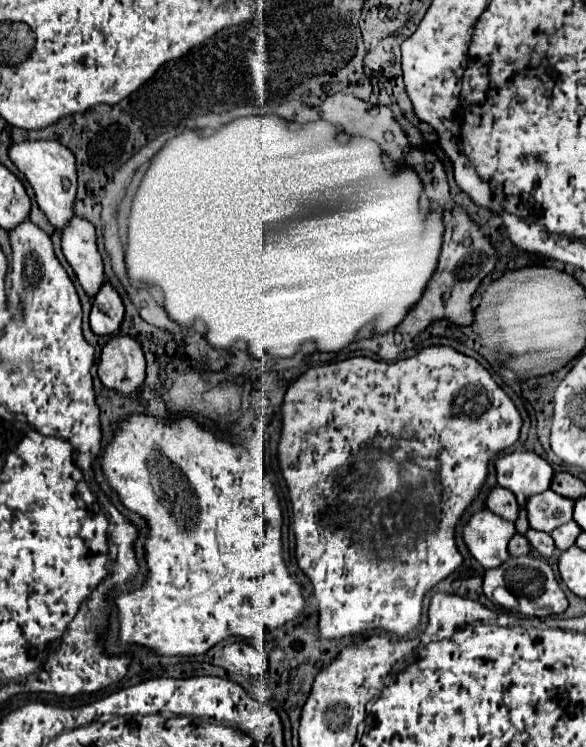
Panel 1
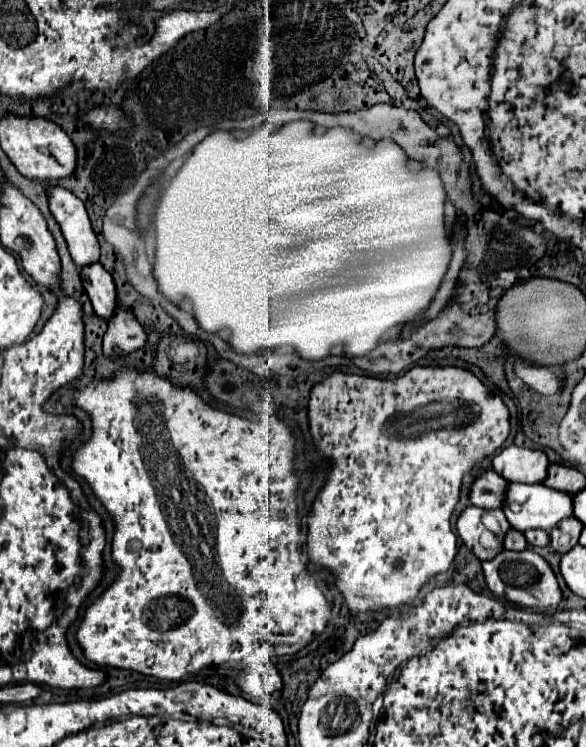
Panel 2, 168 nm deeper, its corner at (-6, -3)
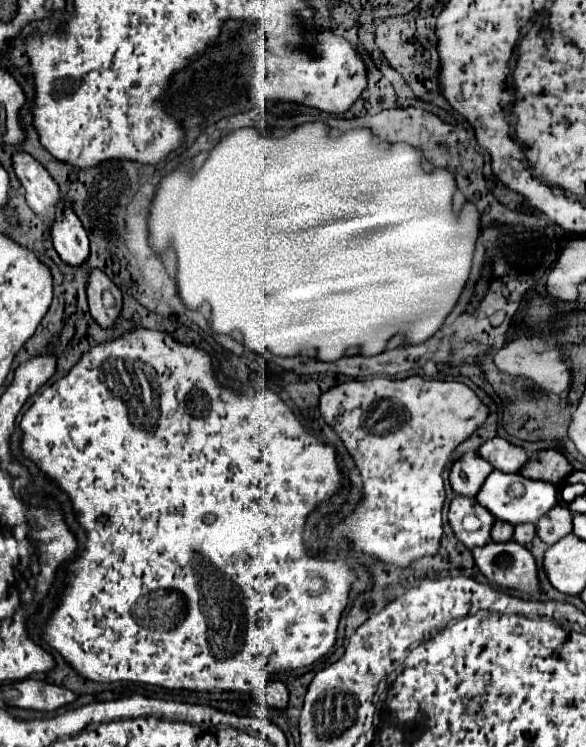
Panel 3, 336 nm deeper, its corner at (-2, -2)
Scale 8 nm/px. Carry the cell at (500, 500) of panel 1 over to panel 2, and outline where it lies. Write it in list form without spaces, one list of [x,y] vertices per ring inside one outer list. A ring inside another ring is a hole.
[[[487,469],[473,479],[469,501],[471,505],[483,507],[483,509],[501,507],[505,499],[505,487],[507,487],[507,481],[501,475],[497,475],[493,469]]]

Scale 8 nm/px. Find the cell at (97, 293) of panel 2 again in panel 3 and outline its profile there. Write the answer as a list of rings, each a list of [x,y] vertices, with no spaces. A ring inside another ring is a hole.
[[[63,200],[63,218],[51,226],[53,246],[61,260],[69,266],[81,266],[89,258],[89,238],[79,218],[71,210],[69,200]]]

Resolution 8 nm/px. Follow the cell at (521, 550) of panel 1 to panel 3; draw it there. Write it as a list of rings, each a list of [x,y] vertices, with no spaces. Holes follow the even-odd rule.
[[[497,520],[495,528],[491,530],[491,540],[493,540],[493,542],[507,542],[507,540],[511,540],[511,538],[513,538],[513,526],[507,524],[507,522]]]

